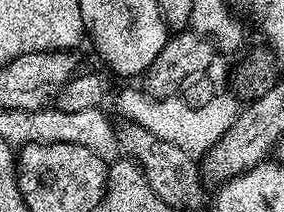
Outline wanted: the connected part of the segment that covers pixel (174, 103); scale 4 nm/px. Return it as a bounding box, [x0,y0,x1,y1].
[115,87,239,156]

